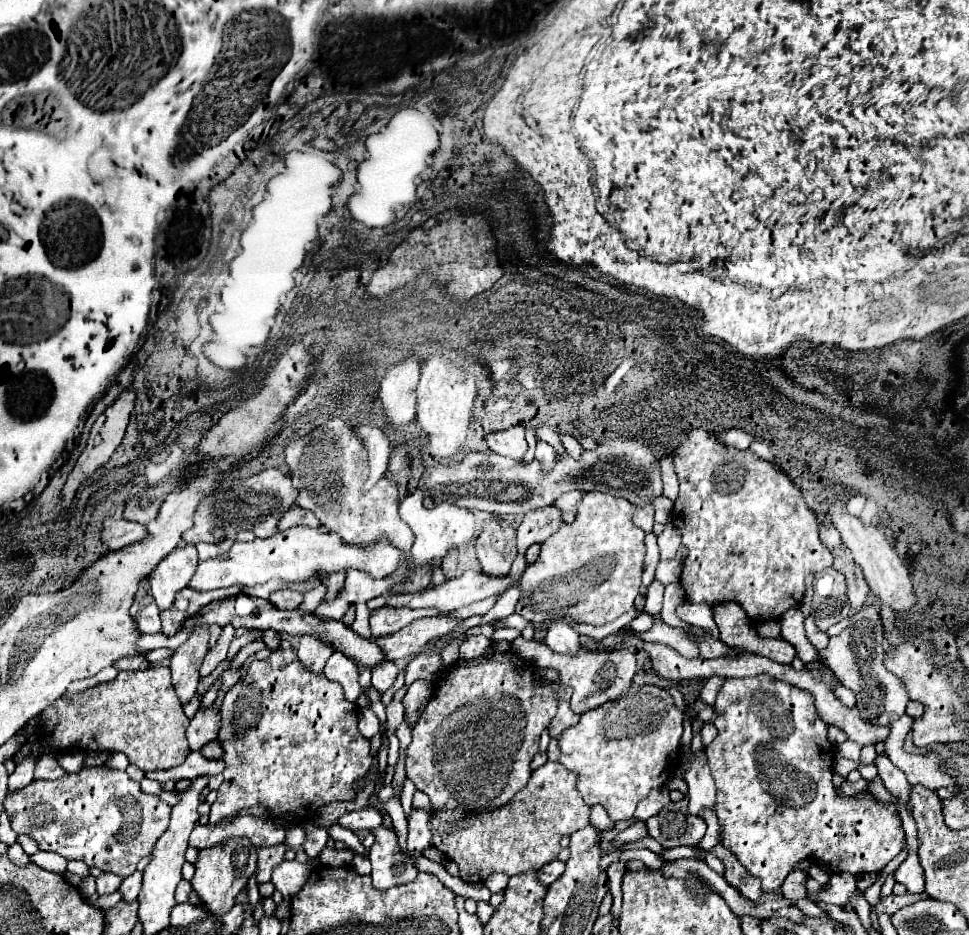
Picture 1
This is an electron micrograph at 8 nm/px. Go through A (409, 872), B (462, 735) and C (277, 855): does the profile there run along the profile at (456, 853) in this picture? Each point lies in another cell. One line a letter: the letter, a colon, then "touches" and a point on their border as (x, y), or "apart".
A: apart
B: touches (487, 811)
C: apart

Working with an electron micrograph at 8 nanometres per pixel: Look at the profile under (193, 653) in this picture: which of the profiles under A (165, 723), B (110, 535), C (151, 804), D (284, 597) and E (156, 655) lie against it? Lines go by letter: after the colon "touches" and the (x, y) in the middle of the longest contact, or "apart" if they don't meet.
A: touches (173, 685)
B: apart
C: apart
D: apart
E: touches (171, 656)

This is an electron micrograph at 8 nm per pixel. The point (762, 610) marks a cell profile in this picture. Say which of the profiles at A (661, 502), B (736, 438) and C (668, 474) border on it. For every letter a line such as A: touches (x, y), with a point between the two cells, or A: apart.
A: touches (672, 511)
B: touches (730, 446)
C: touches (676, 477)

